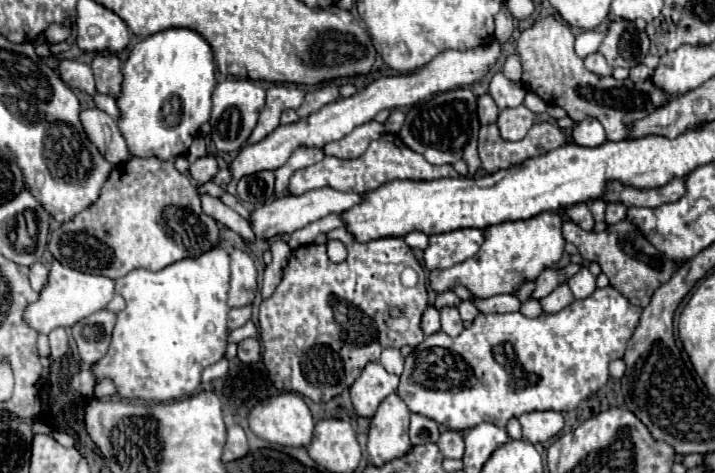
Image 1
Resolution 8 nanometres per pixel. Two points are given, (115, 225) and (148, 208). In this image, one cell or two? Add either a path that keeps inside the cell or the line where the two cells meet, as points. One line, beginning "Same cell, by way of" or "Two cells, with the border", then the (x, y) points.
Same cell, by way of (134, 221)

